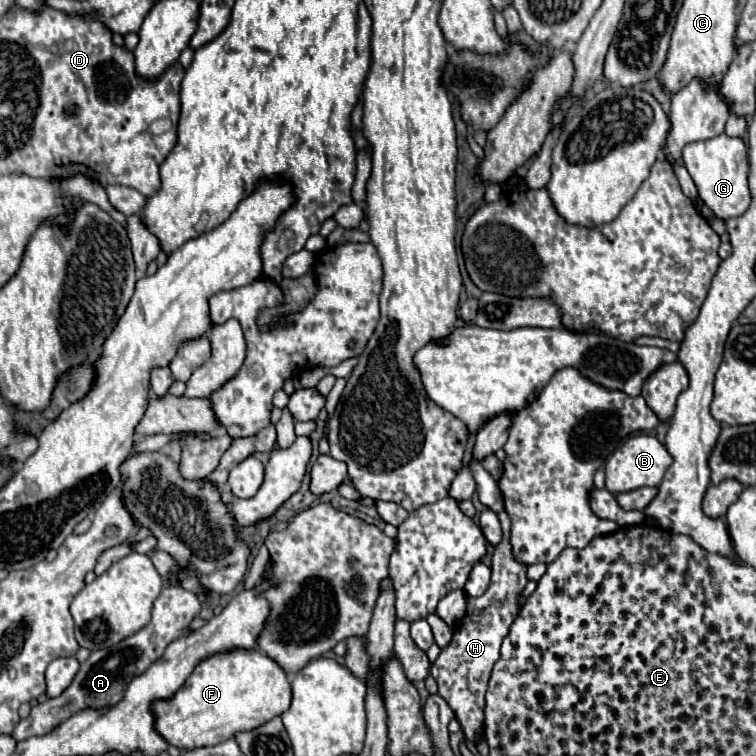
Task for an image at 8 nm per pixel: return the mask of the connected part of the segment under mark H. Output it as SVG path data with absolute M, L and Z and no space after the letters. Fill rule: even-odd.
M505 511L499 513L499 521L503 527L503 539L493 551L491 561L491 583L487 593L481 597L467 597L467 613L461 621L461 625L455 629L453 639L447 647L441 649L437 661L431 665L431 675L435 677L439 685L439 695L447 701L447 705L453 709L457 721L461 723L461 731L465 735L465 741L477 745L479 739L485 735L483 723L485 723L485 691L487 681L491 675L493 665L499 661L499 647L501 641L509 633L509 625L517 619L519 607L521 607L521 593L527 585L527 565L517 561L513 557L511 549L511 535L509 535L509 517Z

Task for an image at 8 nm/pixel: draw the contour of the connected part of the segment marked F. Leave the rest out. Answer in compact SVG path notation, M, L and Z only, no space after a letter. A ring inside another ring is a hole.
M231 651L223 655L213 655L205 661L201 661L191 677L185 681L185 685L173 695L169 701L155 701L153 713L157 717L155 729L175 747L193 749L203 745L217 745L231 735L237 735L239 731L253 731L267 723L273 717L279 717L289 709L289 701L293 699L291 683L287 679L287 673L263 651Z

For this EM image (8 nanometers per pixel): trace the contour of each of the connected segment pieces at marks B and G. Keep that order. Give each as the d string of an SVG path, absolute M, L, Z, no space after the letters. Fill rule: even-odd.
M647 433L633 435L611 455L611 459L605 465L607 491L617 495L617 493L633 491L639 487L657 487L671 463L673 463L673 457L669 455L665 445L657 437L647 435Z
M721 133L701 143L689 143L683 149L683 161L691 179L697 185L699 197L719 219L739 217L741 213L745 213L745 209L749 209L751 205L751 193L747 185L749 163L747 163L747 149L741 139L727 137L725 133Z

